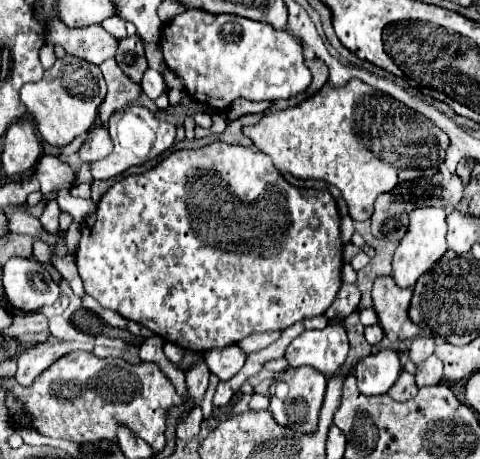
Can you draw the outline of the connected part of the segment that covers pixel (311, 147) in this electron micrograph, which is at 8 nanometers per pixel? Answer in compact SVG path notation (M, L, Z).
M350 80L342 88L322 86L314 96L302 100L298 106L280 112L266 112L258 124L242 128L242 132L254 142L260 152L272 158L274 166L282 174L288 172L304 180L318 178L336 186L350 208L350 218L358 222L368 220L372 216L372 204L378 194L390 192L400 182L436 174L438 166L444 162L448 148L448 136L436 126L432 126L428 118L406 108L392 96L374 90L362 80Z

